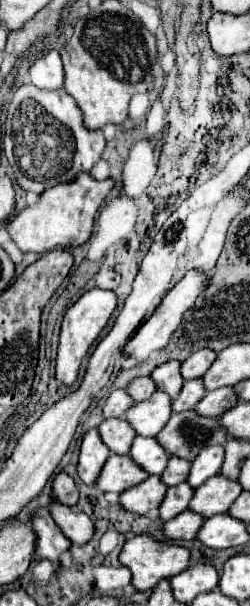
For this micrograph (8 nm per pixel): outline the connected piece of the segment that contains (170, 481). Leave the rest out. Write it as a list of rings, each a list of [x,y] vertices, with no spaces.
[[[170,457],[164,473],[162,473],[162,481],[168,485],[168,487],[174,487],[182,481],[186,481],[188,477],[188,471],[190,471],[192,463],[188,459],[180,459],[180,457]]]

